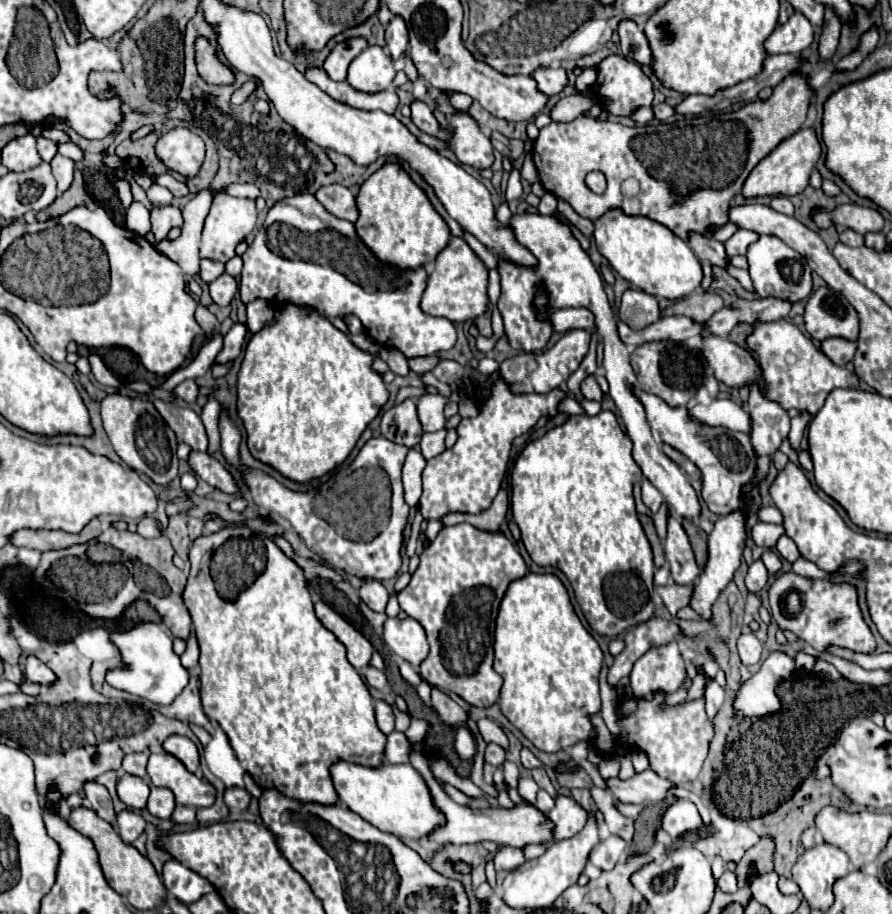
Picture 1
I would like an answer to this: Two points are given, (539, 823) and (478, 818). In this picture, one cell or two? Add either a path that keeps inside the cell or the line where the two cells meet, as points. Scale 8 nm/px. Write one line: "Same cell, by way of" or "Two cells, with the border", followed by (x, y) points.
Same cell, by way of (509, 828)

